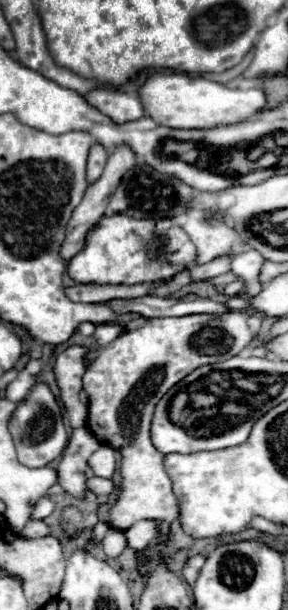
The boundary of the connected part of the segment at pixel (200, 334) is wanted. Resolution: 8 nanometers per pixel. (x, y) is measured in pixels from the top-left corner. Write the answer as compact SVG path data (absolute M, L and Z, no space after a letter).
M232 311L224 315L146 319L140 329L124 333L112 343L98 345L98 357L84 375L84 391L90 397L90 431L94 431L100 443L116 447L122 453L122 489L110 509L112 527L126 531L140 519L158 519L162 523L160 529L168 533L170 523L178 519L178 501L164 469L164 453L160 453L150 439L154 407L194 369L238 355L252 337L246 315Z

